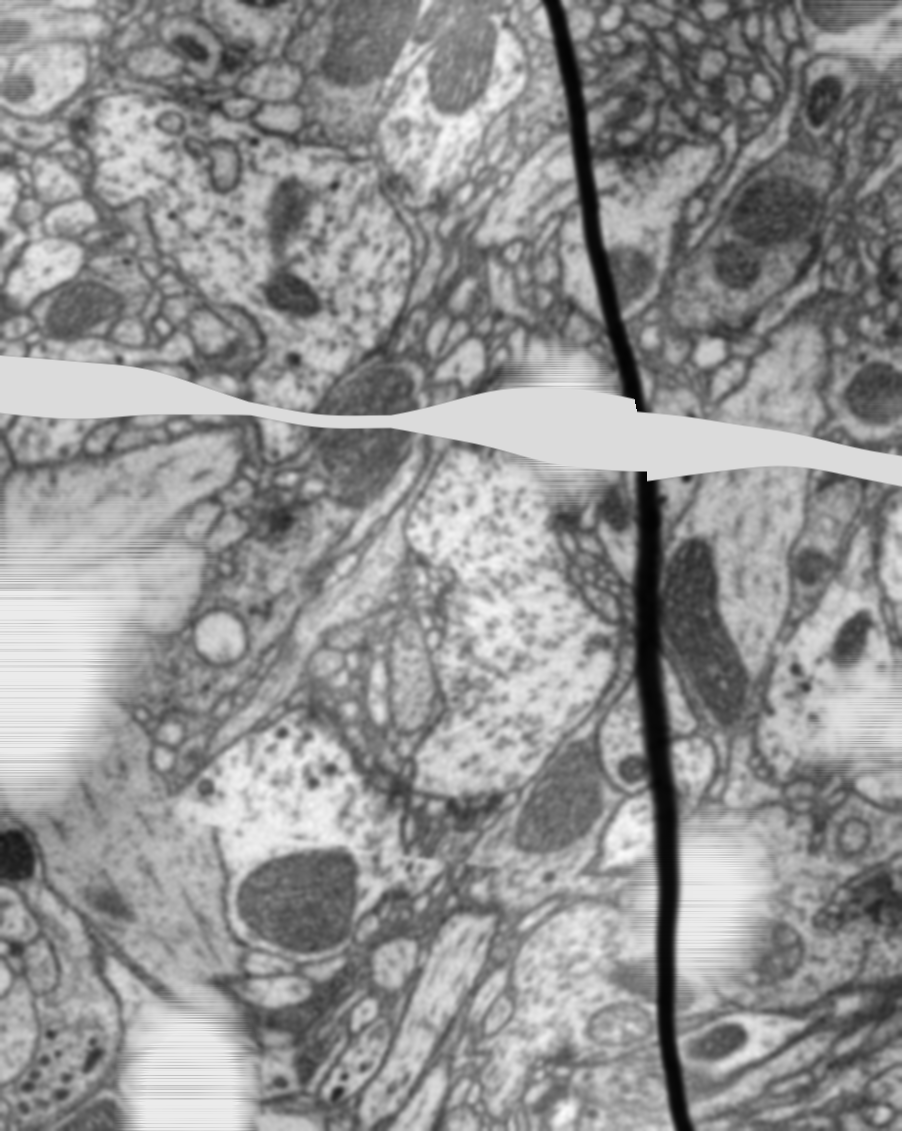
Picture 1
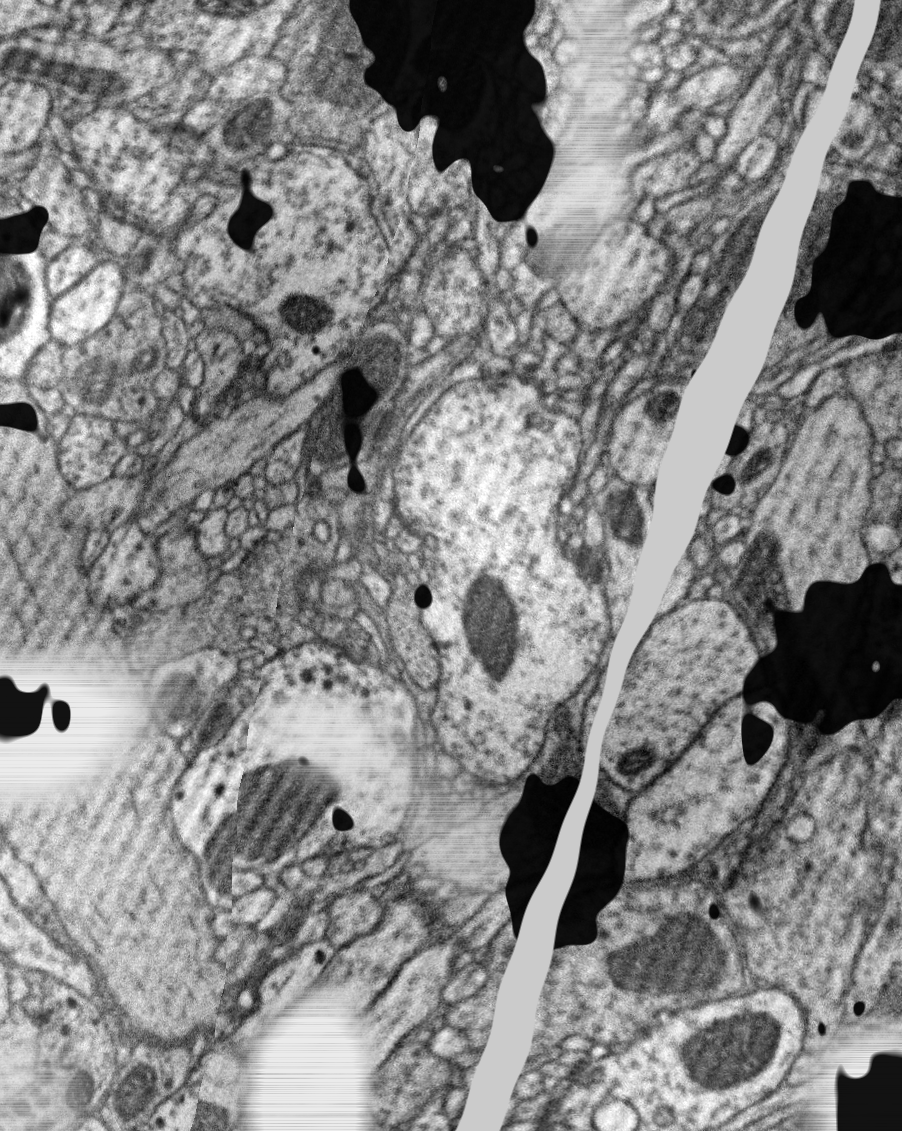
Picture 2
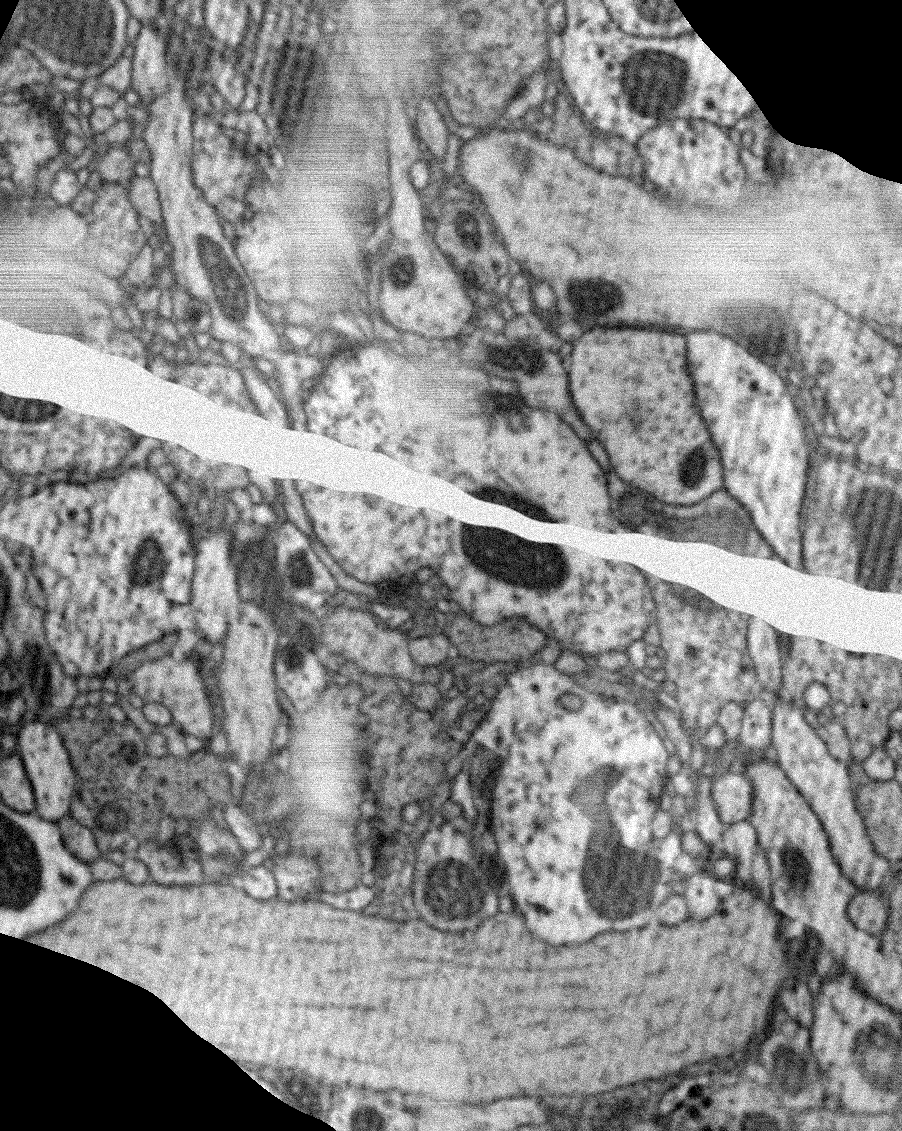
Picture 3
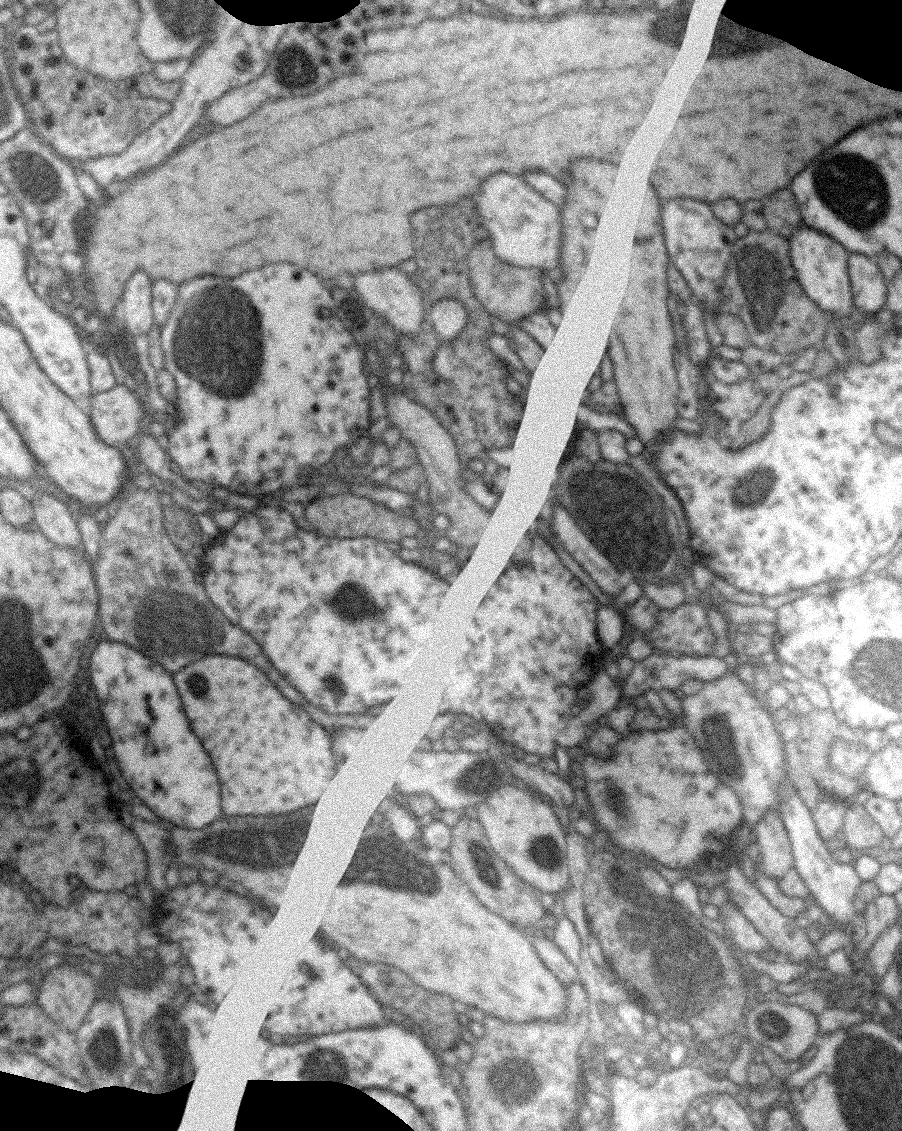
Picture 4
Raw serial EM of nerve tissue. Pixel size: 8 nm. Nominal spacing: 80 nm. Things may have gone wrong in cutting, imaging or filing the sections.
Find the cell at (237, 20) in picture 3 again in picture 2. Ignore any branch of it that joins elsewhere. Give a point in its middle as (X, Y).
(852, 122)

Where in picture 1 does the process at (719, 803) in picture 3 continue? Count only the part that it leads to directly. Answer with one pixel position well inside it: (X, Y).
(394, 963)

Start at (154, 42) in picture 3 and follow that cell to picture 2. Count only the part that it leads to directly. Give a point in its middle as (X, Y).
(697, 92)

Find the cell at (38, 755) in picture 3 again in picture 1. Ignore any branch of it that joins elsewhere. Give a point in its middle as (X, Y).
(50, 263)

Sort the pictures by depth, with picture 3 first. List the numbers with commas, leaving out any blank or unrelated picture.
3, 2, 4, 1

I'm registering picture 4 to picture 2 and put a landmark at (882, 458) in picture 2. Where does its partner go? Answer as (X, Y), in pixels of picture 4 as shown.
(471, 1012)

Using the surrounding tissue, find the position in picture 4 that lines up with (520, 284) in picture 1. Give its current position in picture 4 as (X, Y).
(656, 686)

